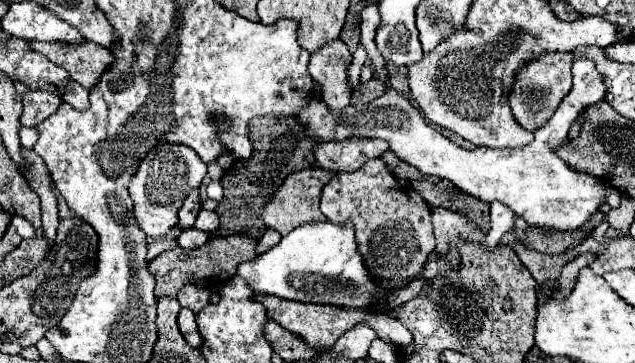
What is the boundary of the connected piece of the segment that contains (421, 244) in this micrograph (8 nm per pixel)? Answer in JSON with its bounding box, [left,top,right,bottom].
[321,158,435,288]

